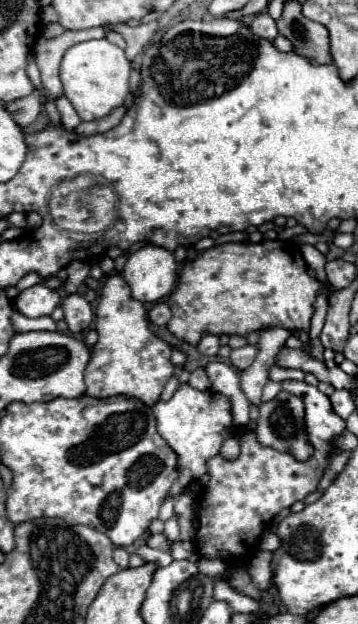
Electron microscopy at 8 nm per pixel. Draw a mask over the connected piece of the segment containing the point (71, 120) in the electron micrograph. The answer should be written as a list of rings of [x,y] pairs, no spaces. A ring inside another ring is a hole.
[[[59,96],[59,98],[55,98],[55,104],[57,104],[57,110],[59,110],[59,114],[61,114],[63,126],[69,128],[69,130],[75,130],[81,120],[79,120],[75,108],[71,106],[71,102],[69,102],[65,96]]]

